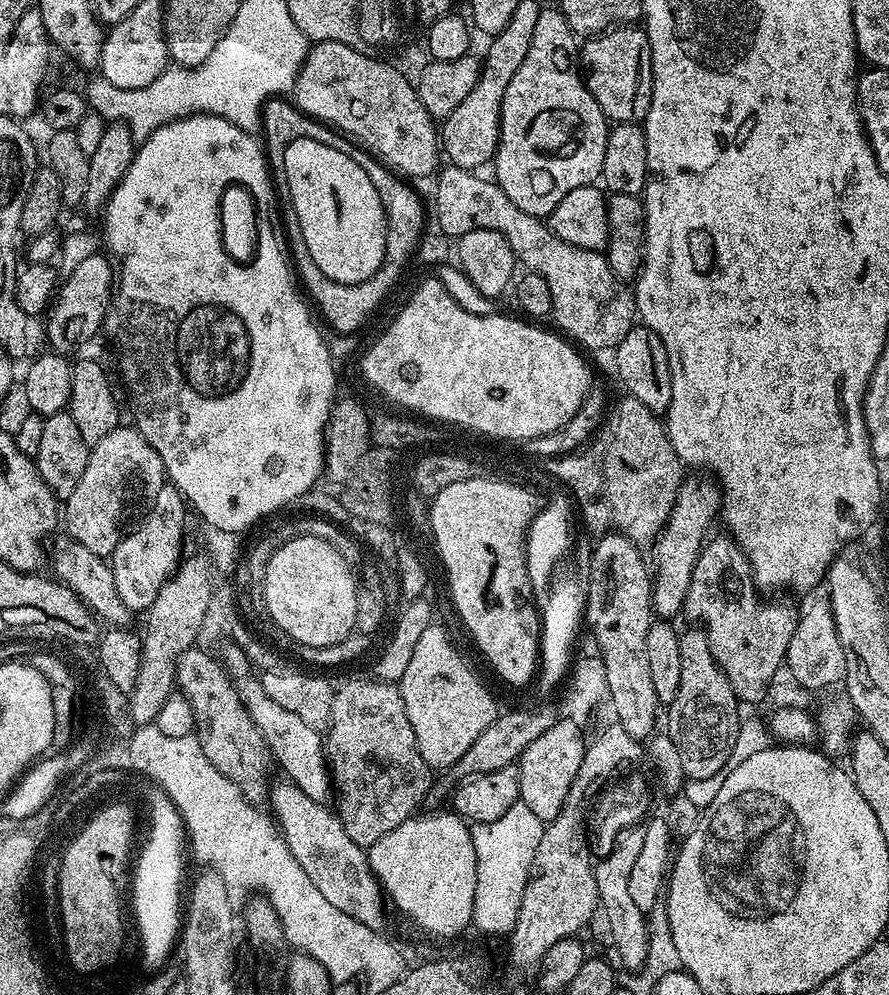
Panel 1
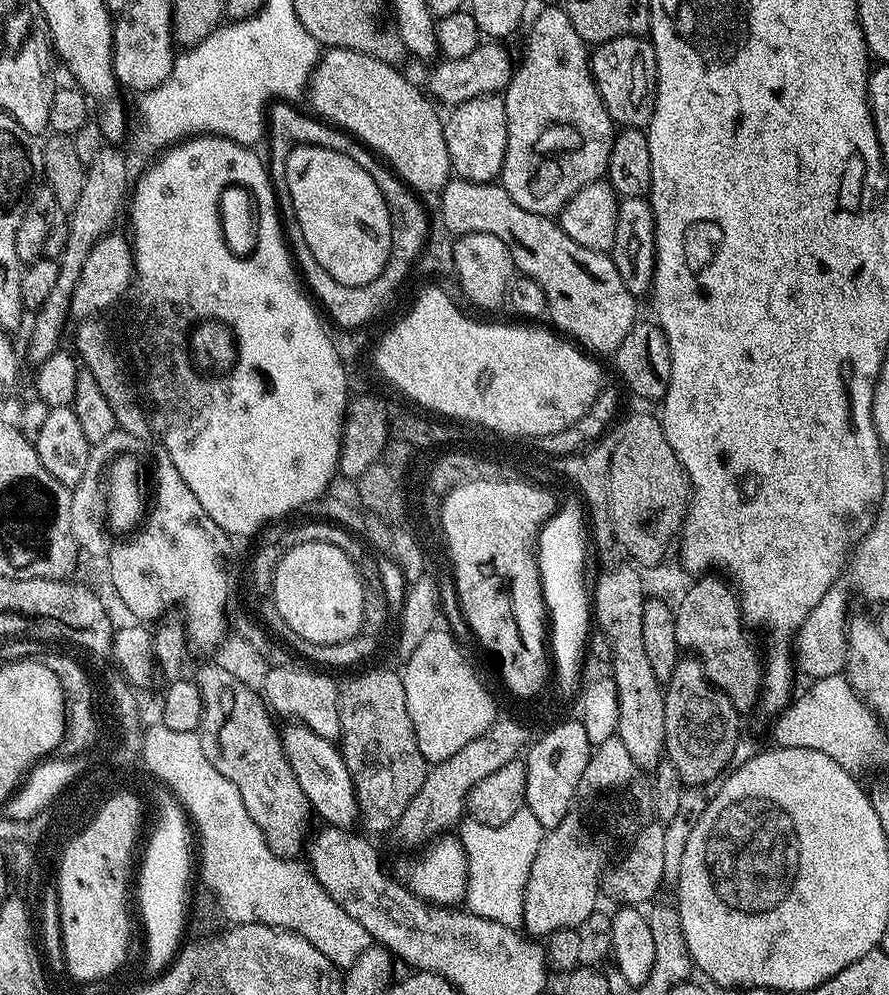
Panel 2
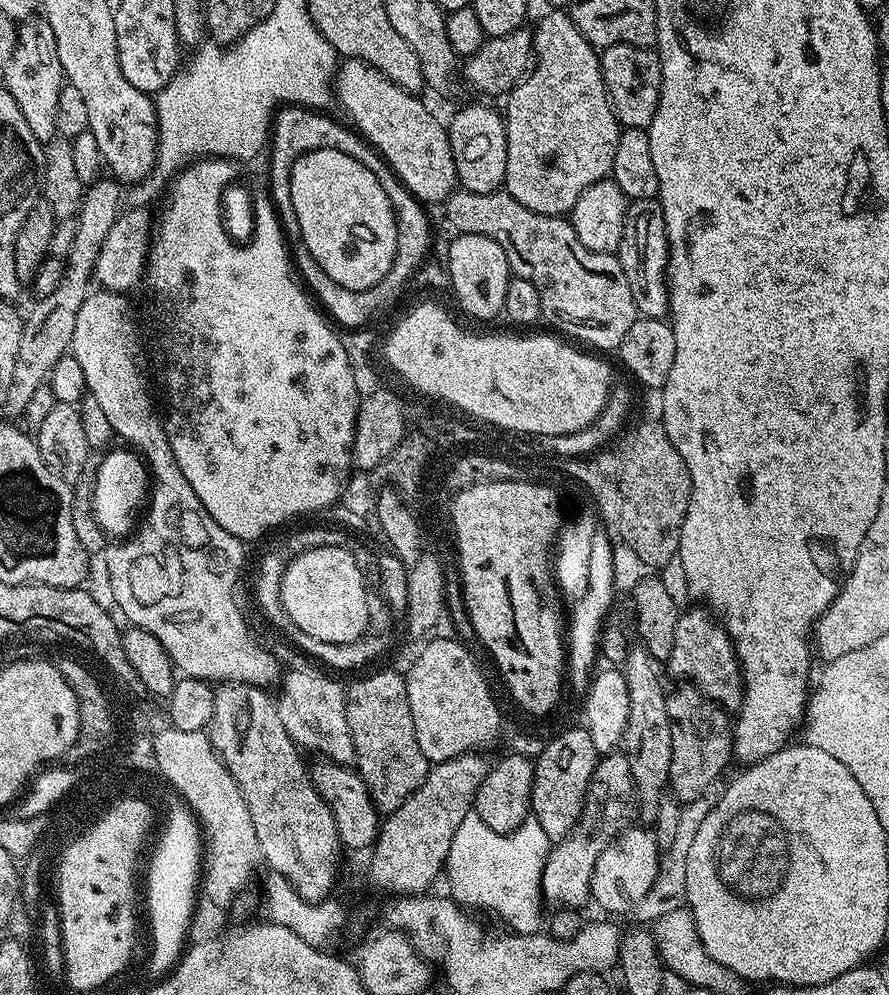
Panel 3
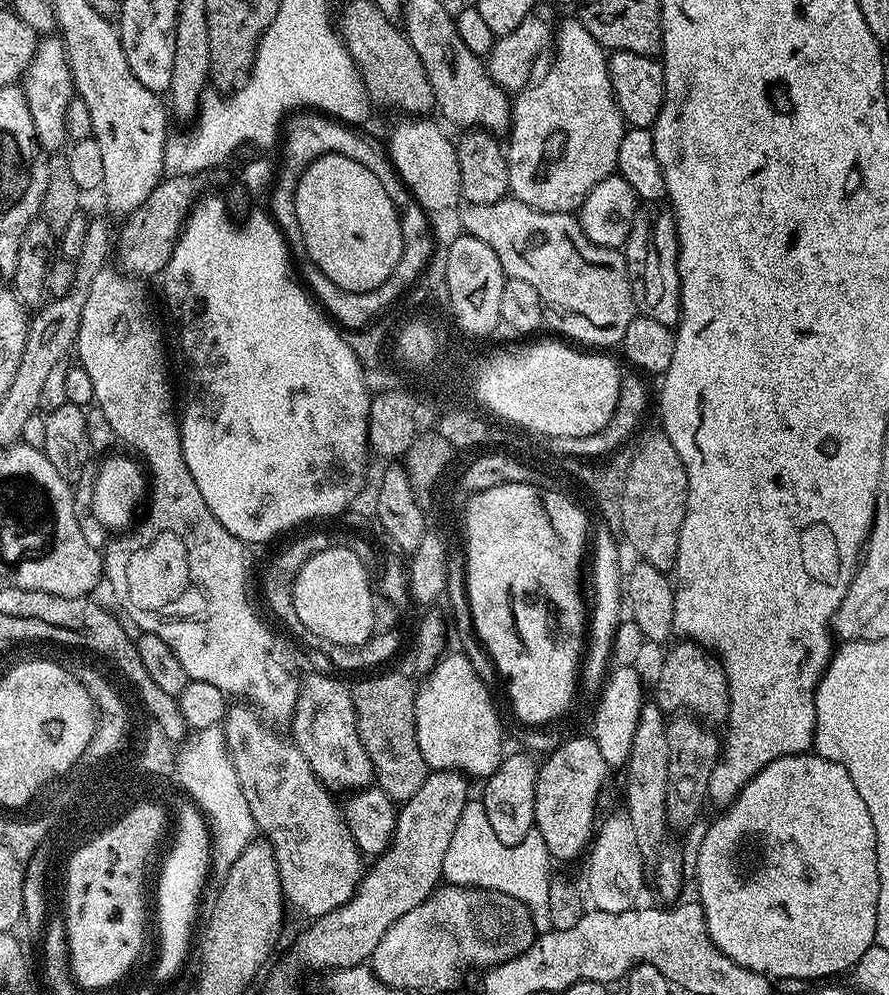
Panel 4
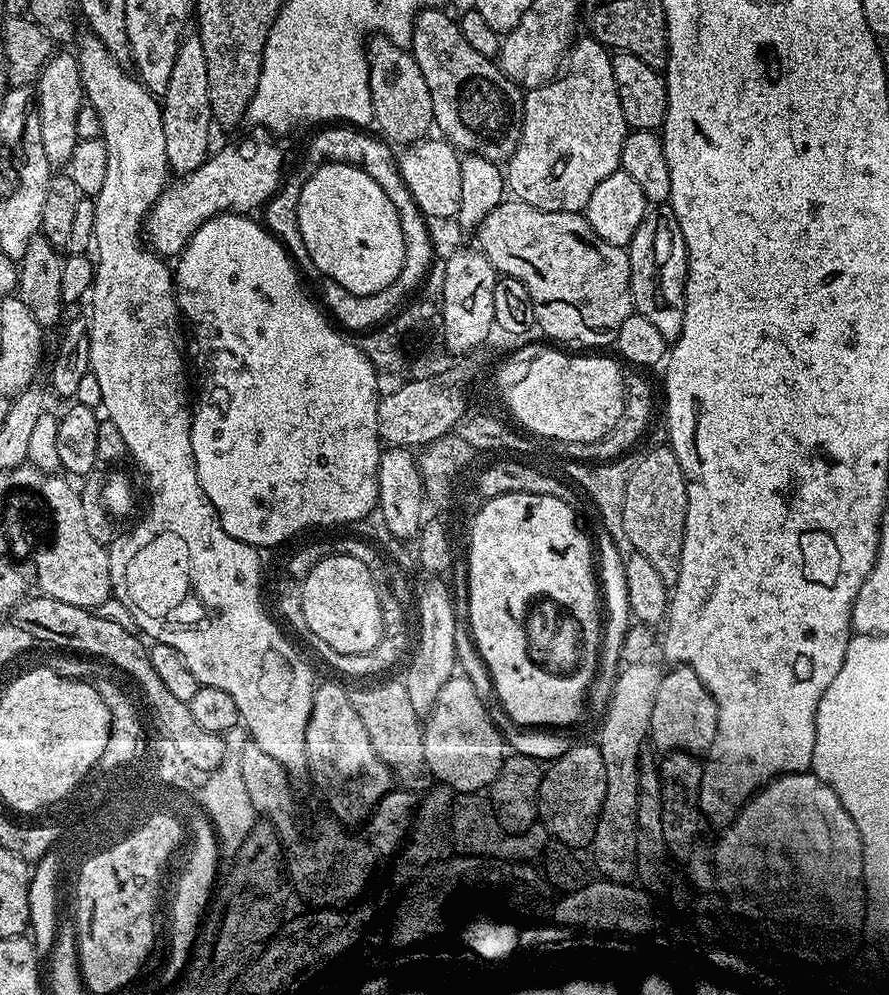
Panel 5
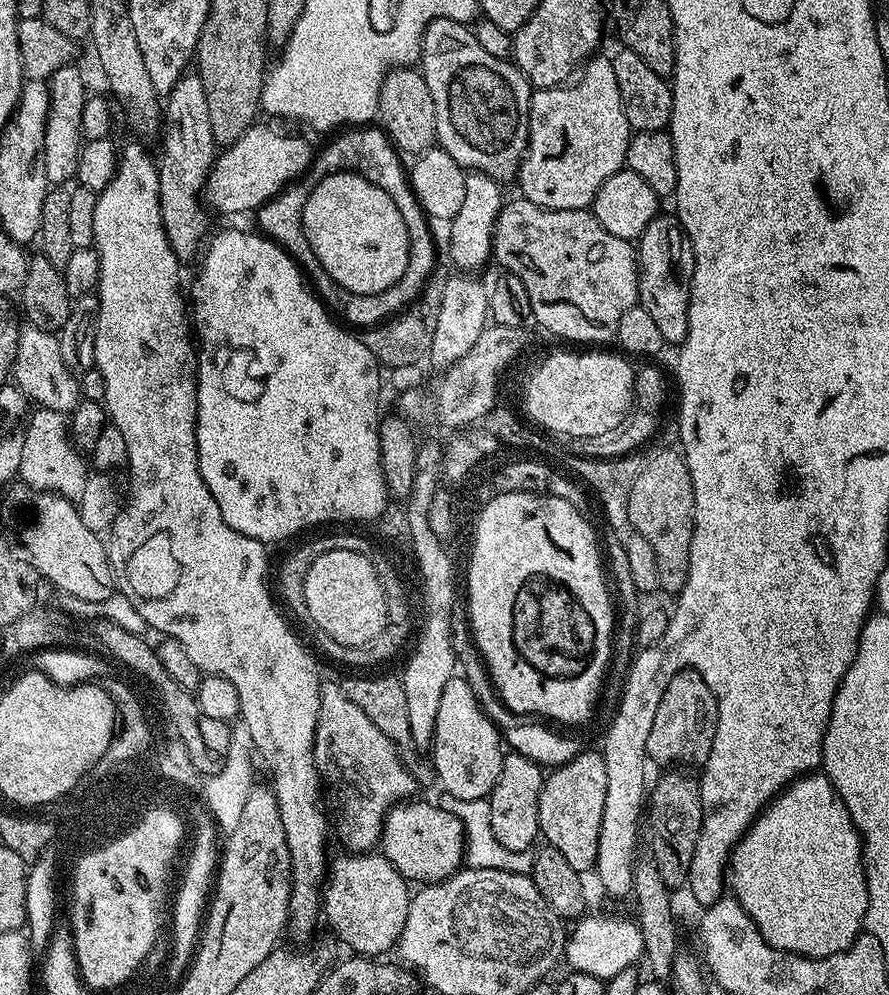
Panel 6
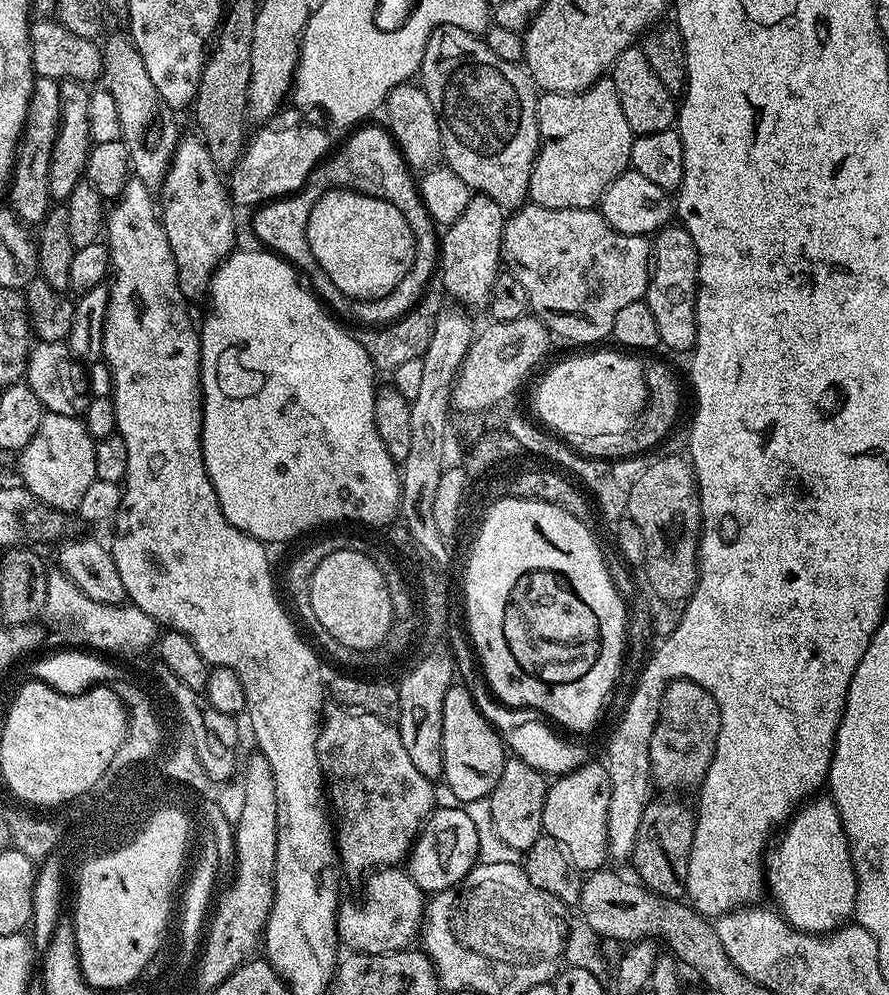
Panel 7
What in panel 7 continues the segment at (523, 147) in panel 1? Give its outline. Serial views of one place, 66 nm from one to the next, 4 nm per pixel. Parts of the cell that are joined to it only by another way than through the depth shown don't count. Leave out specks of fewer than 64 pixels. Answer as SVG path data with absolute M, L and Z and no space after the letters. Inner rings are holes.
M601 78L583 92L546 92L536 101L536 117L540 127L540 150L536 153L536 161L530 174L530 186L528 187L528 200L533 204L541 204L547 208L590 208L595 209L599 205L602 194L618 178L630 168L630 150L634 133L630 130L630 122L626 122L626 114L622 114L622 102L618 102L618 90L610 78Z

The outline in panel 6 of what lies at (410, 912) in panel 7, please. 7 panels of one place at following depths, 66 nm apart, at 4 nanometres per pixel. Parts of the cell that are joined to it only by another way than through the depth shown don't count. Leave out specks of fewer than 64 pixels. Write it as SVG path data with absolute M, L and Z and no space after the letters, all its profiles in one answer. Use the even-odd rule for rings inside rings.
M349 853L335 856L326 869L321 893L323 919L355 955L380 958L397 947L408 917L412 890L383 853Z

